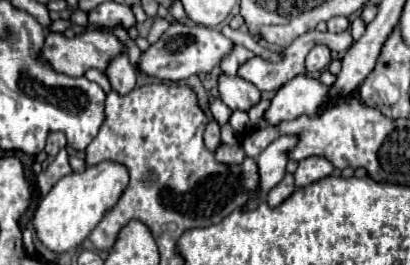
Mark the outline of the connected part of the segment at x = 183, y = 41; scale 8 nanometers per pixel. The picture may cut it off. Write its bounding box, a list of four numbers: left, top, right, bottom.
[137,23,233,83]

